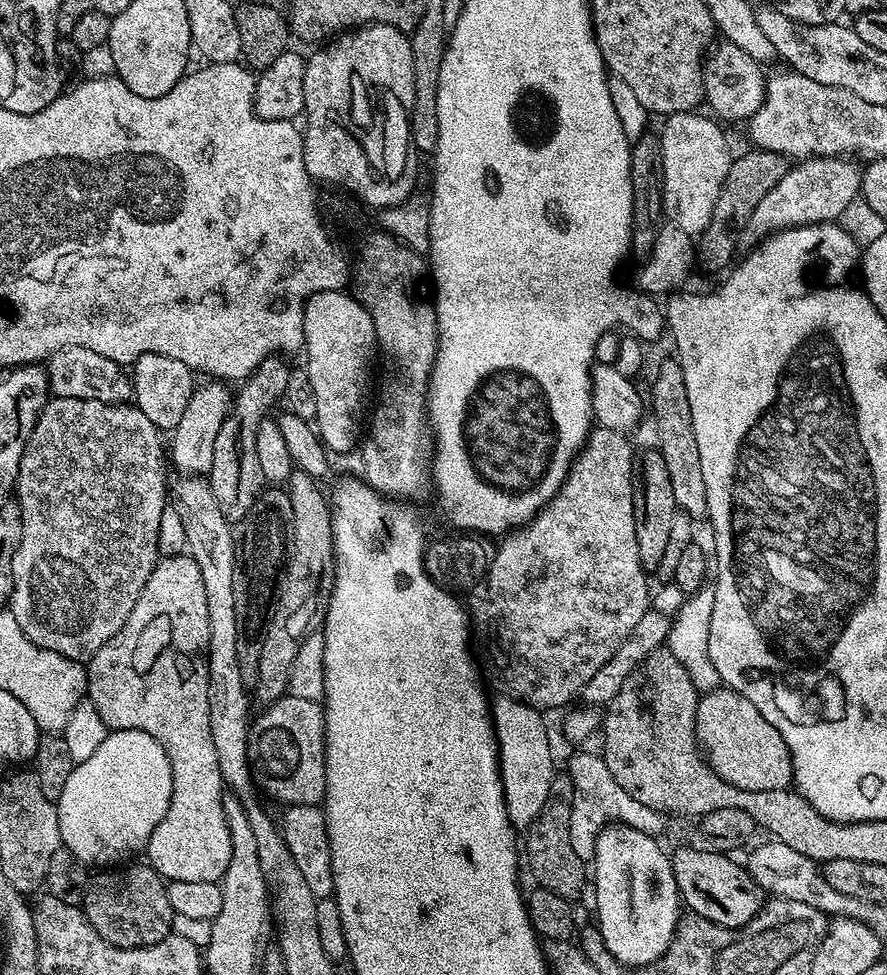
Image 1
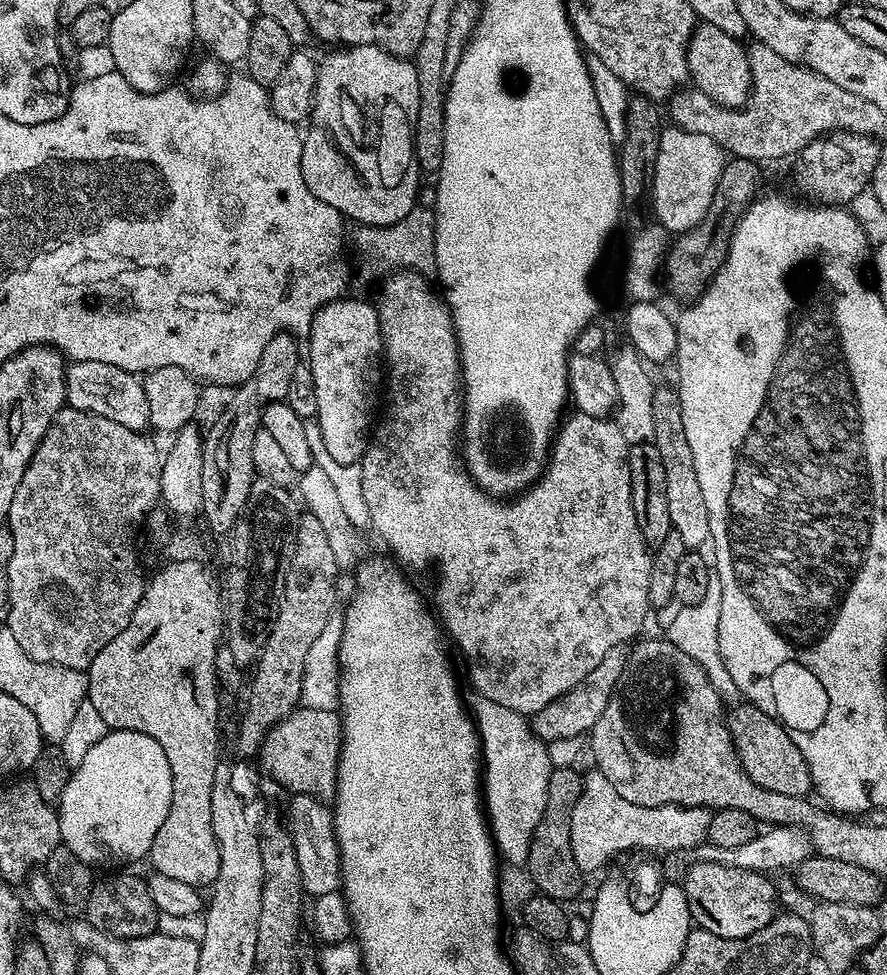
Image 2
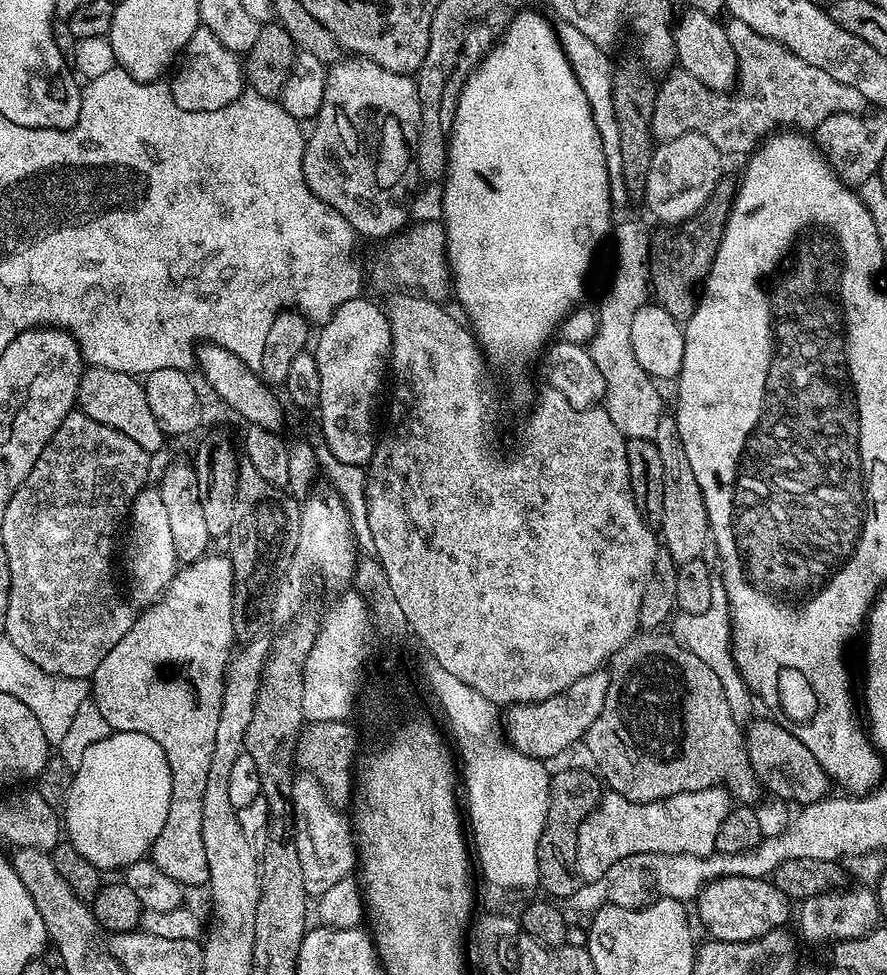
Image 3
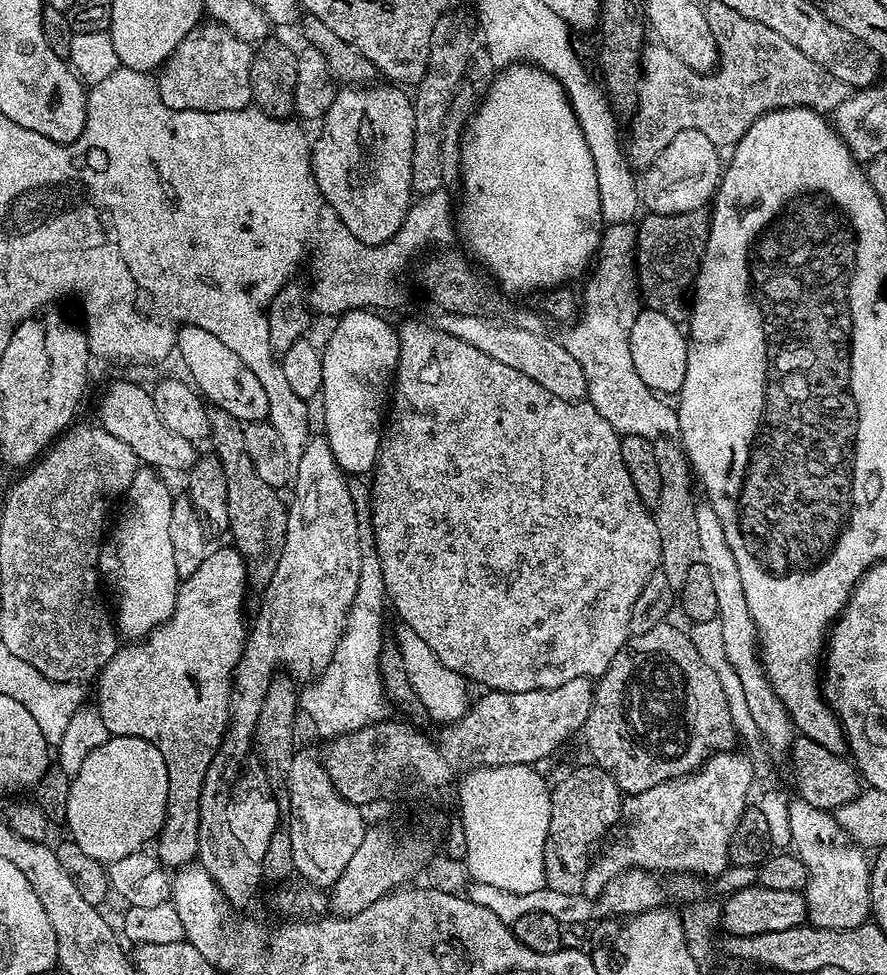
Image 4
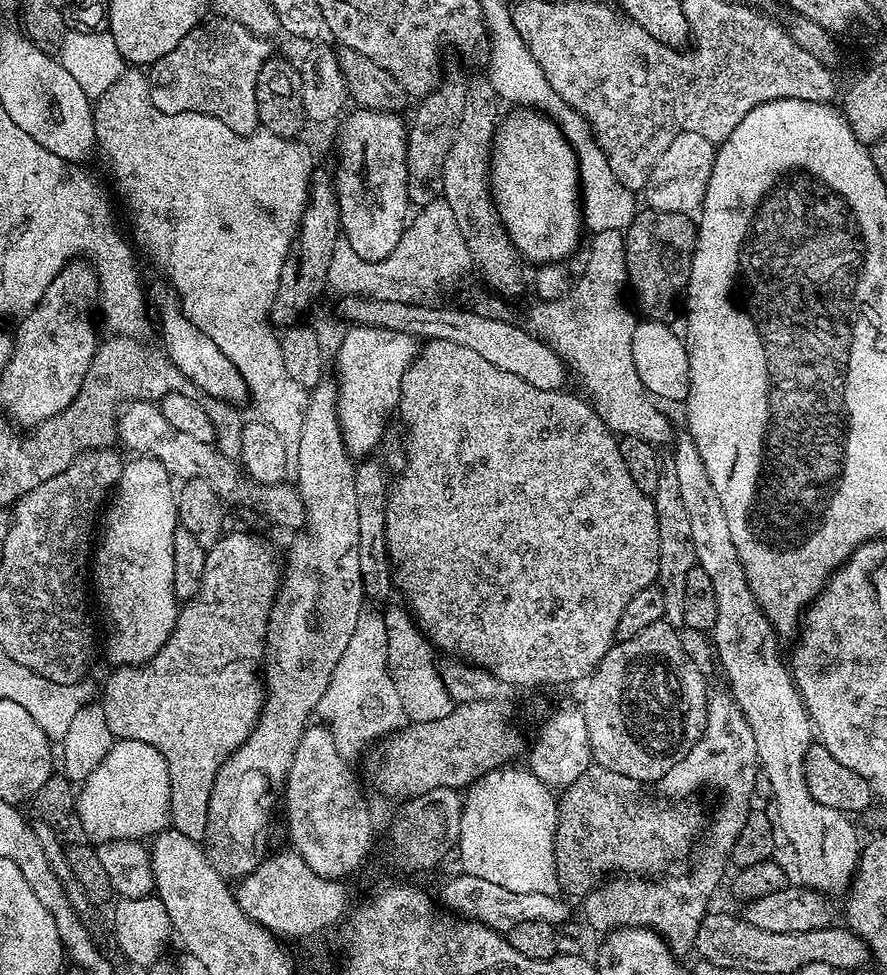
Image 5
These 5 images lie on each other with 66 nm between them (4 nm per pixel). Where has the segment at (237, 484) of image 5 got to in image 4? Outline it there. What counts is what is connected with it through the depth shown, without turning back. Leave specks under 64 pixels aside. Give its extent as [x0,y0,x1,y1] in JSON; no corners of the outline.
[98,380,198,474]

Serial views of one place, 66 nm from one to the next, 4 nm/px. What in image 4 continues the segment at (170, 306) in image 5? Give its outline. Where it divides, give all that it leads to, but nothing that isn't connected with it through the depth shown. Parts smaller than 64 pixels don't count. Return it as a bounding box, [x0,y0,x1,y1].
[175,324,270,424]

